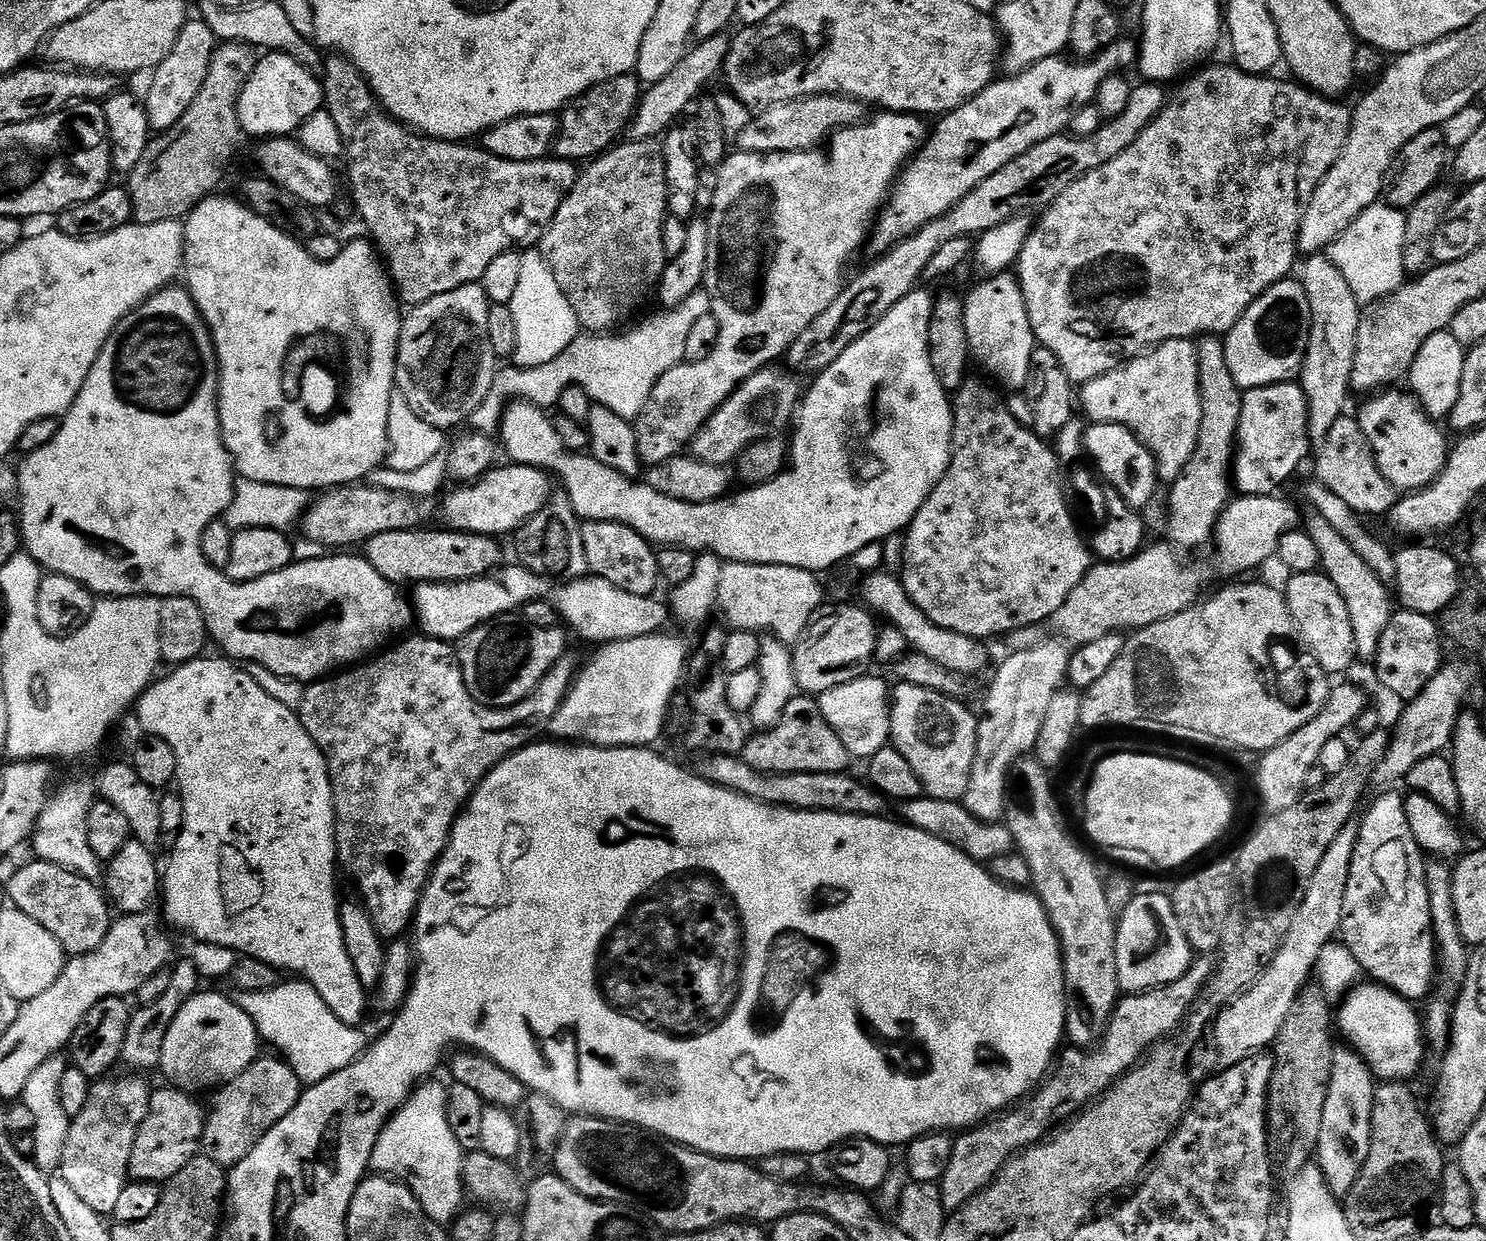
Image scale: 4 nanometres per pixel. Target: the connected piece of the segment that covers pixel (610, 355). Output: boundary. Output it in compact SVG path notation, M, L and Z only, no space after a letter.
M699 290L676 308L660 310L657 316L646 317L633 332L625 336L585 331L576 336L574 342L570 342L570 346L558 354L558 358L546 362L546 366L501 367L490 386L490 394L486 394L482 406L474 410L471 427L477 432L495 433L504 417L504 409L516 401L536 404L545 410L555 409L566 386L582 386L582 390L590 394L593 404L614 410L618 418L635 422L646 402L650 402L650 394L654 394L658 378L662 378L666 370L674 370L674 366L685 363L690 329L694 327L694 322L698 322L698 318L709 315L711 311L712 297L707 291Z

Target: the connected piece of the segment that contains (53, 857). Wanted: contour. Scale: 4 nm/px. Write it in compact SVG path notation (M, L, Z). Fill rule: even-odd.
M72 780L61 792L53 791L46 807L42 810L36 831L30 837L30 845L41 860L69 868L87 880L99 881L102 876L102 861L90 850L86 838L86 818L94 803L94 788L84 780Z

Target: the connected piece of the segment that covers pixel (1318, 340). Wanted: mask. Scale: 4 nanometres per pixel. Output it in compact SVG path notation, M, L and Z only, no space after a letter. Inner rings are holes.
M1312 254L1304 264L1302 283L1306 298L1310 298L1312 325L1310 326L1310 346L1306 350L1304 365L1298 377L1300 389L1306 394L1308 403L1308 436L1313 445L1320 445L1330 434L1334 422L1345 415L1352 386L1354 370L1354 350L1358 342L1358 326L1362 306L1354 298L1354 290L1346 283L1342 270L1326 254Z

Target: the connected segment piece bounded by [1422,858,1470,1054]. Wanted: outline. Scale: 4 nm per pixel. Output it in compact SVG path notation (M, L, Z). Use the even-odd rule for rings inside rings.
M1432 858L1425 863L1424 869L1426 894L1430 894L1430 922L1436 939L1438 961L1438 987L1422 1008L1424 1043L1429 1053L1443 1054L1447 1052L1448 1040L1452 1036L1452 1012L1456 1009L1456 998L1460 995L1460 989L1468 976L1470 945L1462 938L1462 930L1458 926L1458 910L1454 910L1453 865L1447 859Z

